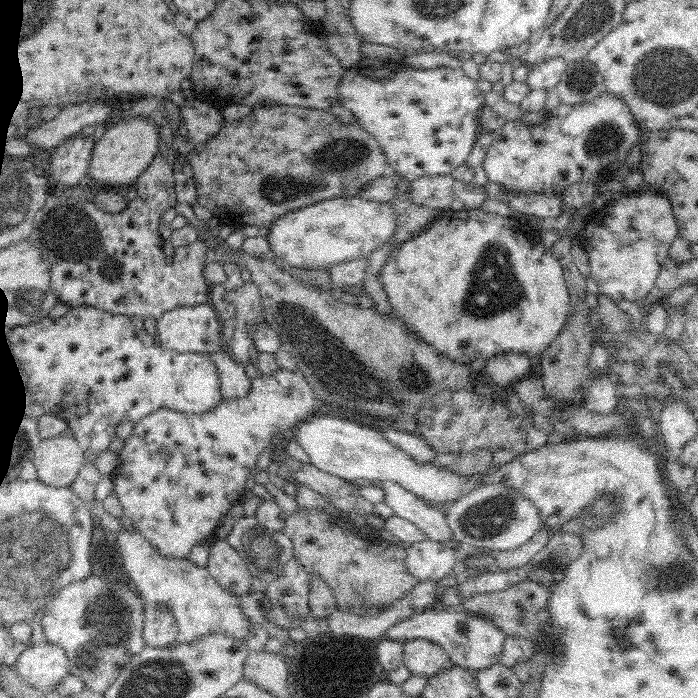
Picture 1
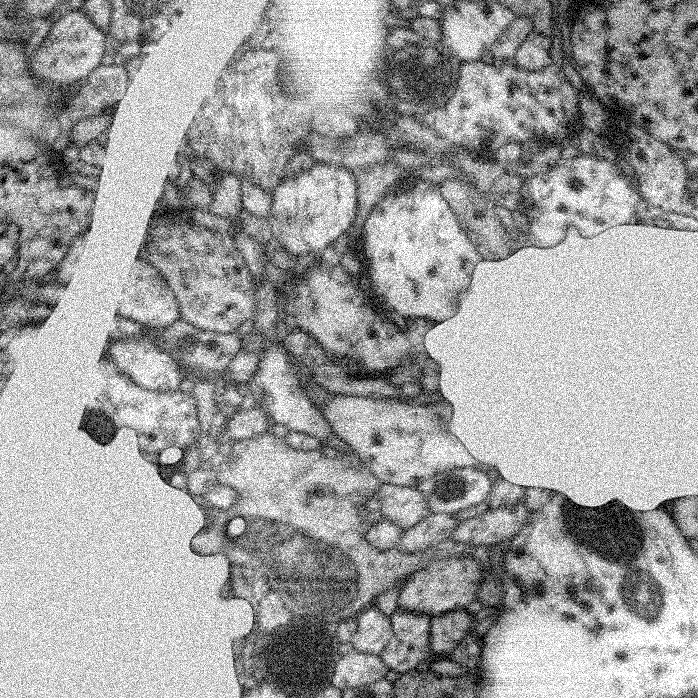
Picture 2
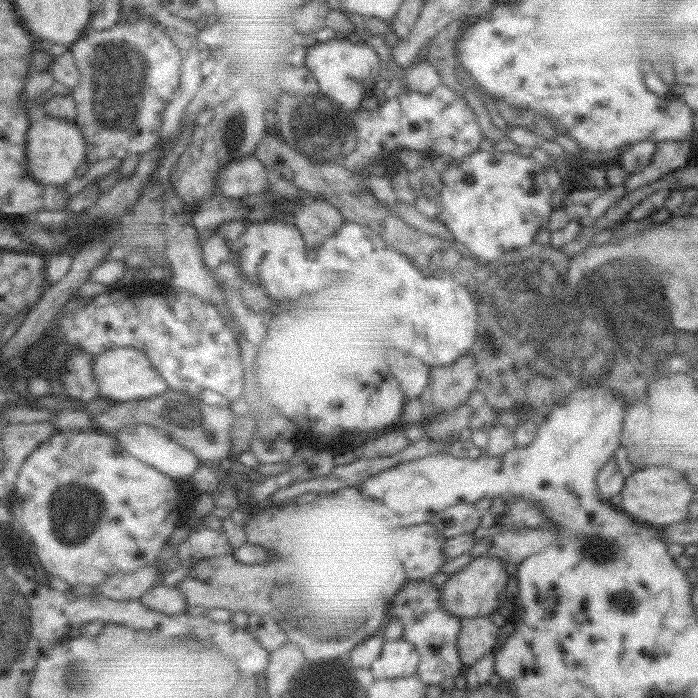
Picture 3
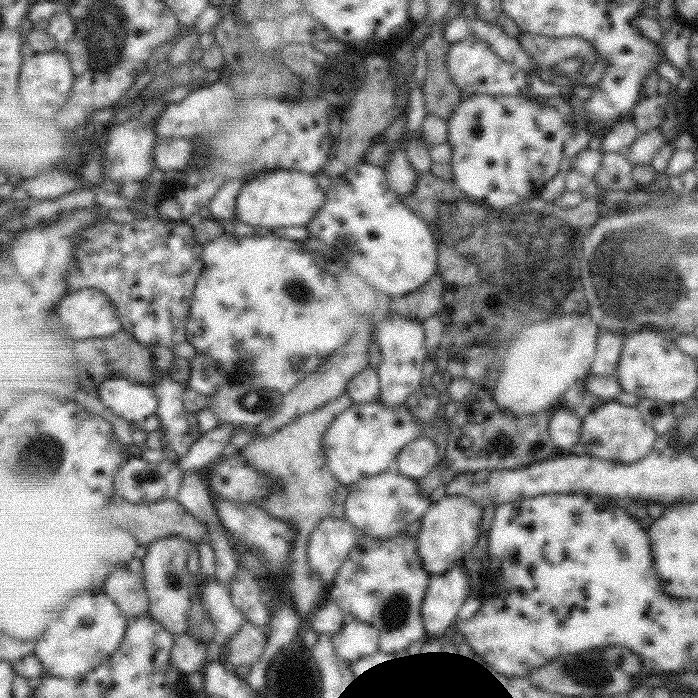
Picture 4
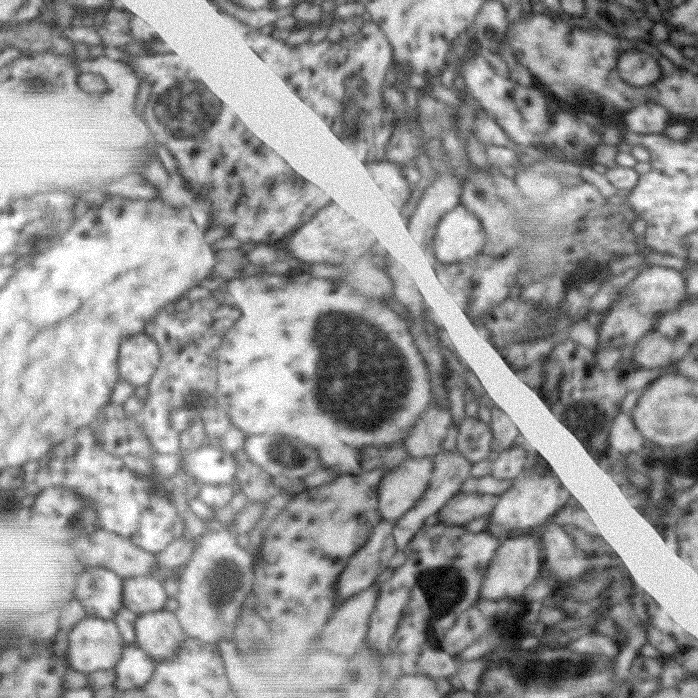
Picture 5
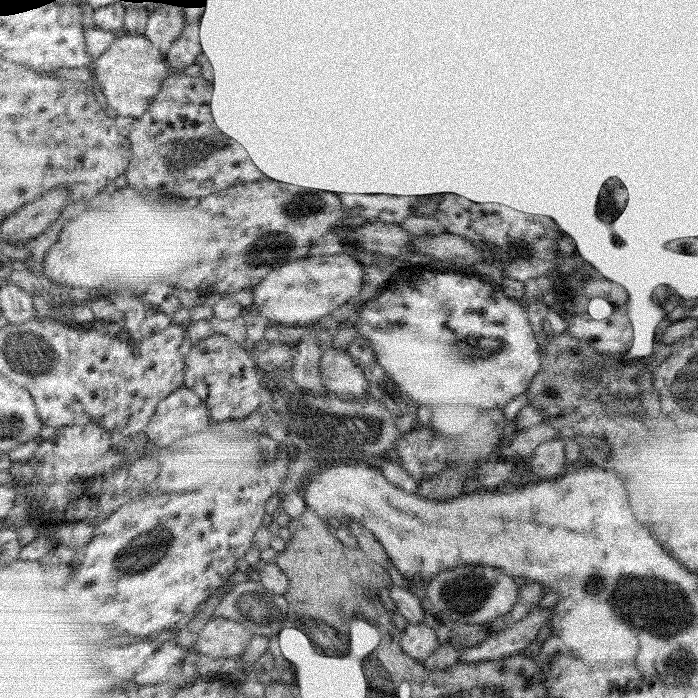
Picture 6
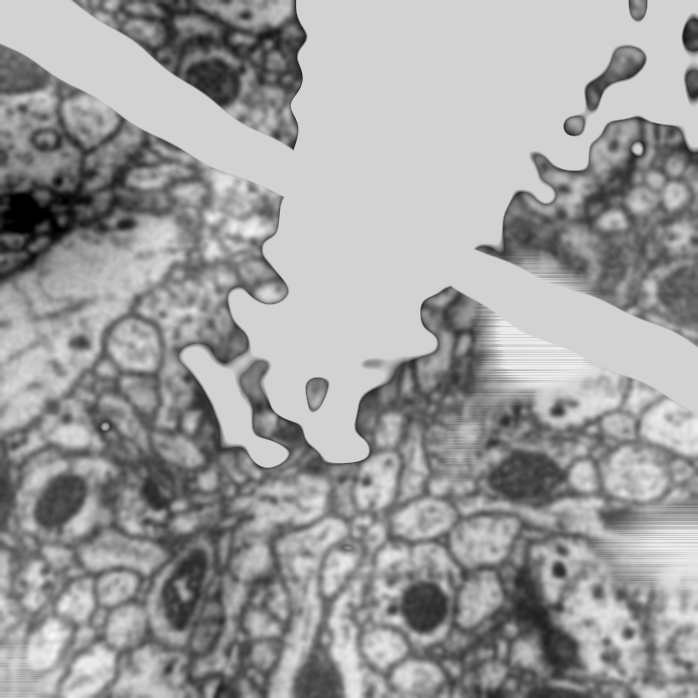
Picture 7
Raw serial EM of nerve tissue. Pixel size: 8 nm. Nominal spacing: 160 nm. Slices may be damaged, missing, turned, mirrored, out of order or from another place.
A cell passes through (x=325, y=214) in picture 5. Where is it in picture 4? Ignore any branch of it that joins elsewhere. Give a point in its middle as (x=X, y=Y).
(x=279, y=200)

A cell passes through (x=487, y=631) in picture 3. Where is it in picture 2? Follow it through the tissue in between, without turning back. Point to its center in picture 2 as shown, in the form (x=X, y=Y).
(x=447, y=631)

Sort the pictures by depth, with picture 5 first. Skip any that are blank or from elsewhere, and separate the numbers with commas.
5, 7, 4, 3, 2, 6, 1

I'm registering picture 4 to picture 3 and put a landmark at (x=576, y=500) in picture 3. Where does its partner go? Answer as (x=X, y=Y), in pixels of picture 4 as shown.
(x=541, y=449)

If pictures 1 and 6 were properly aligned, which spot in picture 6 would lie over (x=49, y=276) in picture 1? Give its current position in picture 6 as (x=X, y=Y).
(x=26, y=410)

